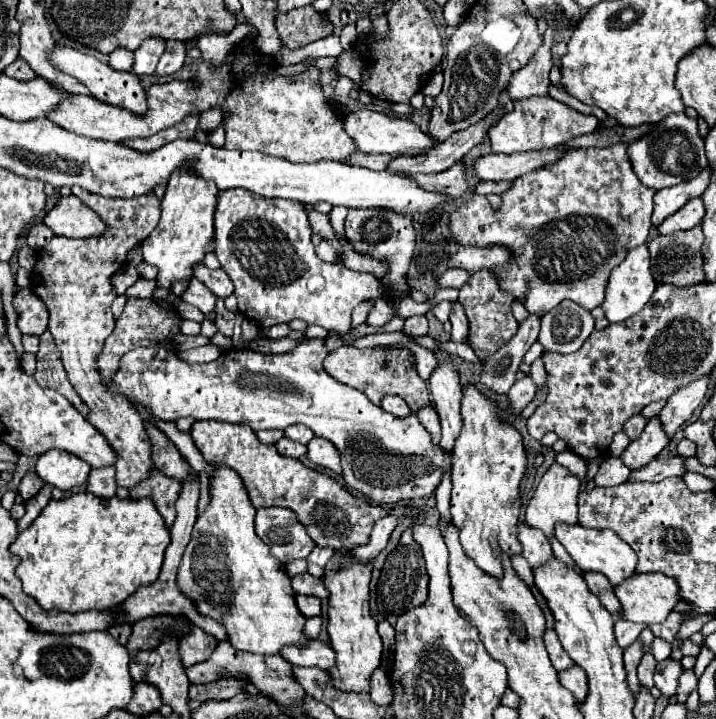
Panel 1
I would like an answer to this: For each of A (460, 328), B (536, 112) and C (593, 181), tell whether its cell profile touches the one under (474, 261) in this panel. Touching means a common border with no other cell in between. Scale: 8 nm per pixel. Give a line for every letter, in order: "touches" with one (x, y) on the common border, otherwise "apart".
A: apart
B: apart
C: touches (489, 247)

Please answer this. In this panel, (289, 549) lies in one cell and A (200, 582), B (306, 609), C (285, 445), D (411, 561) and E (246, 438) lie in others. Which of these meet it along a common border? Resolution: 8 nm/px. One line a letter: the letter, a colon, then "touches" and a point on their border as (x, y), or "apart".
A: touches (265, 542)
B: apart
C: apart
D: apart
E: touches (296, 519)

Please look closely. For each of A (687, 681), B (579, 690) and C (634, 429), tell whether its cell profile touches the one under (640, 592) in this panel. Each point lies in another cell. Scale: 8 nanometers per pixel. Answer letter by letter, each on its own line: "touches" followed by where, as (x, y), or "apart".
A: apart
B: apart
C: apart

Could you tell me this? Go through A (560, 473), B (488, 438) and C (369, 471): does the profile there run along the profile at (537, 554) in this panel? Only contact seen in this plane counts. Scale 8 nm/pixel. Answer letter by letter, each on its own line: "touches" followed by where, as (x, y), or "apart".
A: touches (536, 528)
B: touches (517, 538)
C: apart

